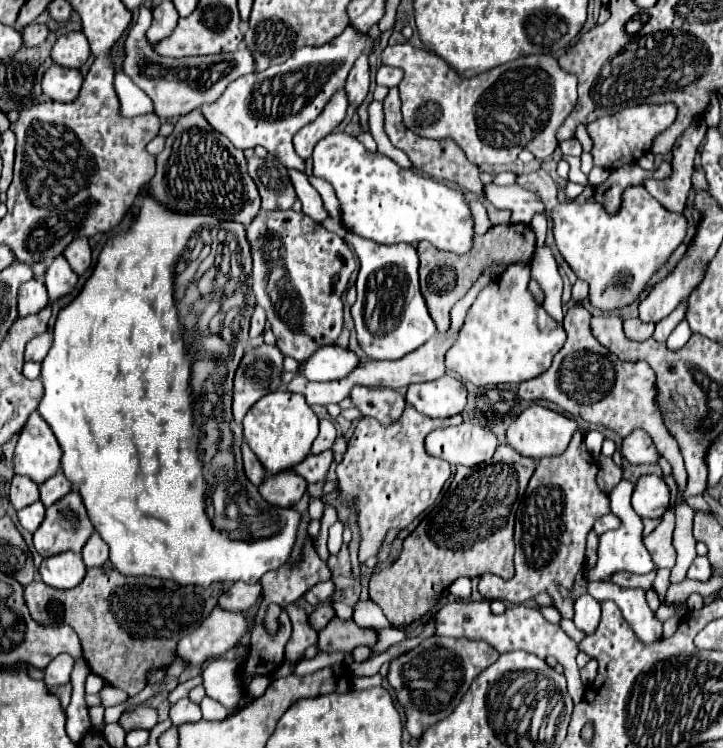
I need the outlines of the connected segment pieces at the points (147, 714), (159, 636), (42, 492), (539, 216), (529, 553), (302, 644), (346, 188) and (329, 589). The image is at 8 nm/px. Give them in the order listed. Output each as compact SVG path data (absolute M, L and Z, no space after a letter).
M139 705L133 711L125 711L119 719L119 725L125 731L133 731L133 729L151 731L155 727L155 723L157 723L157 711L147 705Z
M95 567L73 589L53 589L43 581L33 581L25 587L23 597L39 625L71 625L81 639L89 669L133 697L145 687L147 671L171 665L169 653L181 639L181 629L193 629L205 621L221 593L221 583L207 589L185 587L155 577L127 577L115 567Z
M59 469L53 477L49 477L43 485L39 485L39 501L49 507L53 505L57 499L61 499L63 495L67 495L71 489L69 479L63 475L63 471Z
M535 213L533 216L530 226L536 235L536 248L531 258L535 258L535 254L540 246L546 241L547 231L548 231L548 219L544 213Z
M577 431L577 435L573 435L569 447L561 455L545 457L539 461L537 469L529 481L529 487L523 495L523 501L517 509L517 515L515 515L515 575L511 581L493 581L493 575L483 575L477 585L477 591L481 593L483 599L499 599L499 601L509 601L513 605L519 605L527 599L533 599L537 595L537 591L545 591L551 595L553 607L561 613L561 617L573 619L575 597L563 599L559 595L557 587L563 585L569 591L573 589L575 575L585 565L587 533L591 531L597 517L609 513L609 497L597 485L597 471L599 471L599 465L593 459L593 455L587 451L581 431Z
M287 605L287 613L293 623L293 635L285 647L285 659L297 661L307 647L317 643L317 631L309 625L309 615L299 605Z
M331 133L323 137L313 151L313 175L335 187L343 211L343 225L359 237L383 245L429 241L441 251L465 255L473 247L475 221L469 201L461 189L403 169L381 153L367 151L357 137Z
M323 581L323 583L317 583L309 593L305 593L303 599L311 605L319 605L319 603L325 603L333 595L333 589L335 589L333 581Z

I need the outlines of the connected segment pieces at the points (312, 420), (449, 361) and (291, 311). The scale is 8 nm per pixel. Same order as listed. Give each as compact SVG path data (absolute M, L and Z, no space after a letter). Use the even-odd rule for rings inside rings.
M275 391L259 399L249 409L243 421L243 433L249 447L261 459L267 473L275 475L277 471L295 467L309 455L311 443L319 433L319 419L313 413L313 409L307 405L303 395L291 391Z
M511 265L507 273L485 287L467 313L459 341L445 355L446 374L477 387L523 383L541 375L565 343L565 329L531 295L527 283L531 265Z
M277 209L277 211L259 211L259 215L257 215L257 217L253 219L253 223L247 227L247 239L249 239L251 249L253 249L253 293L255 293L255 297L257 297L257 305L263 307L265 313L267 313L267 321L271 323L271 329L273 329L273 333L275 333L275 337L277 337L277 347L279 347L279 351L281 351L283 355L289 355L289 357L293 357L295 361L303 363L303 361L309 359L319 347L335 343L335 339L339 337L339 333L341 333L341 329L343 329L343 299L341 299L341 297L343 297L343 291L347 289L347 283L349 283L351 273L355 271L355 257L353 257L353 251L349 249L349 245L347 245L339 235L325 231L319 223L315 223L315 221L313 221L311 217L307 217L305 213L297 213L297 211L281 211L281 209ZM265 237L279 239L281 245L283 245L281 261L283 261L285 279L289 279L289 281L287 281L289 287L275 287L275 283L269 281L269 277L271 277L271 265L259 265L259 239L265 239Z

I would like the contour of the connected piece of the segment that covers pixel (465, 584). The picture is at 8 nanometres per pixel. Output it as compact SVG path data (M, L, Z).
M459 577L459 579L455 579L453 583L451 583L451 587L449 587L449 593L453 595L453 597L457 597L457 599L469 599L469 595L471 595L471 579L467 579L467 577Z

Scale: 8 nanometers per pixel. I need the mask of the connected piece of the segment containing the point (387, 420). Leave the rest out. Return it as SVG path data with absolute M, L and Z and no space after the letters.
M355 387L351 391L351 401L365 417L373 417L385 427L395 423L405 409L405 397L401 393L397 397L397 391L393 389Z

